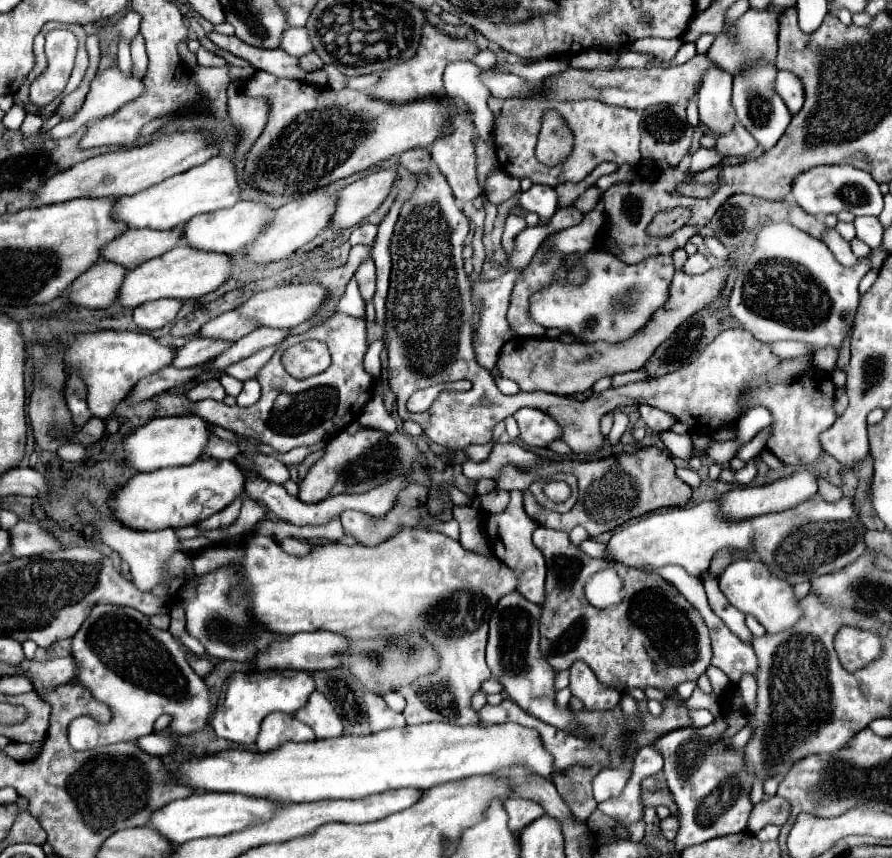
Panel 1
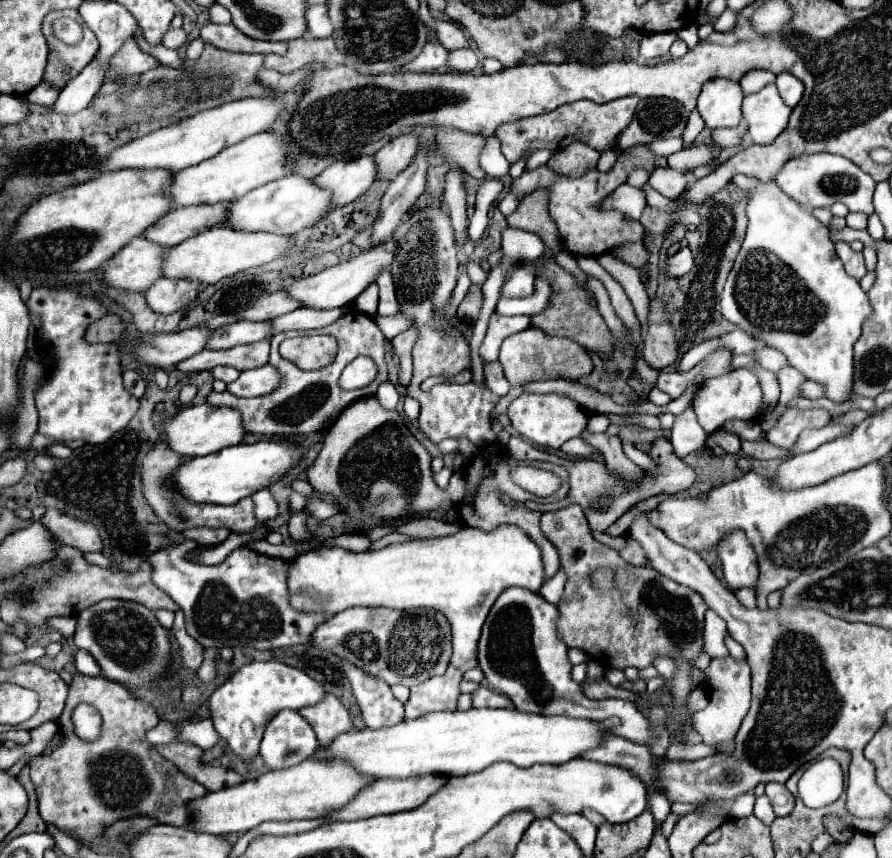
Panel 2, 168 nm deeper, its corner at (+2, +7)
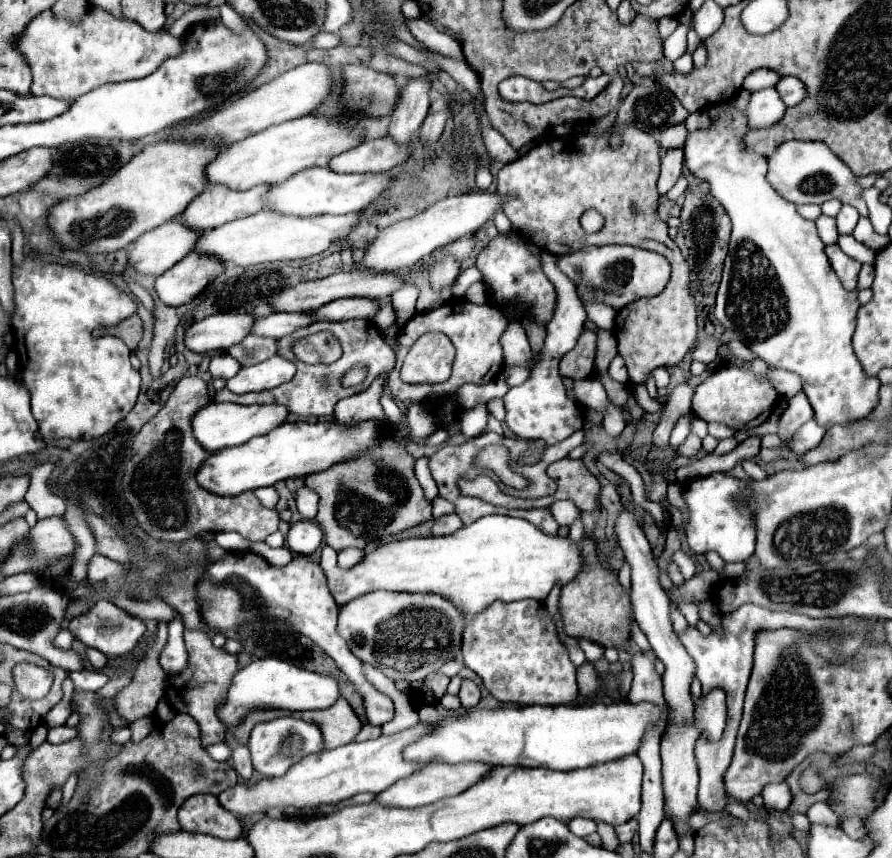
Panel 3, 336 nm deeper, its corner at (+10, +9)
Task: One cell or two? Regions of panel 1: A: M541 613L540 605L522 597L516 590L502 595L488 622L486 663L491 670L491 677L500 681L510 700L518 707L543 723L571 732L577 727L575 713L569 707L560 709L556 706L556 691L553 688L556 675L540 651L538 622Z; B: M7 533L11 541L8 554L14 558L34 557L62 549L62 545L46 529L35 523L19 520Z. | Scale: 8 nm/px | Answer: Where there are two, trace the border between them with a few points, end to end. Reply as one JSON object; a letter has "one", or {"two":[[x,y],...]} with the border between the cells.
{"A":"one","B":"one"}

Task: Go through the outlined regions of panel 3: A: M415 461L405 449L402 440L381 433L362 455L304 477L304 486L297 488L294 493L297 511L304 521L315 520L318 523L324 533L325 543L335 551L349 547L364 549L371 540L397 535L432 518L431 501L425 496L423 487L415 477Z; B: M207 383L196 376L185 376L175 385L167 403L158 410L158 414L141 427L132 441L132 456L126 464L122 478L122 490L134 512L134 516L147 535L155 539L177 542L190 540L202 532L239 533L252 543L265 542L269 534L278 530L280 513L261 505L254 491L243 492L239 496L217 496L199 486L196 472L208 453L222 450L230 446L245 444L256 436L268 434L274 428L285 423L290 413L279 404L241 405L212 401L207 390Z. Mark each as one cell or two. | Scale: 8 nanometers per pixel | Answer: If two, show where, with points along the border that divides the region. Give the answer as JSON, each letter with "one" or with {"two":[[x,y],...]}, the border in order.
{"A":{"two":[[304,486],[307,485],[318,495],[315,519]]},"B":{"two":[[211,400],[203,405],[190,420],[192,436],[208,452]]}}

